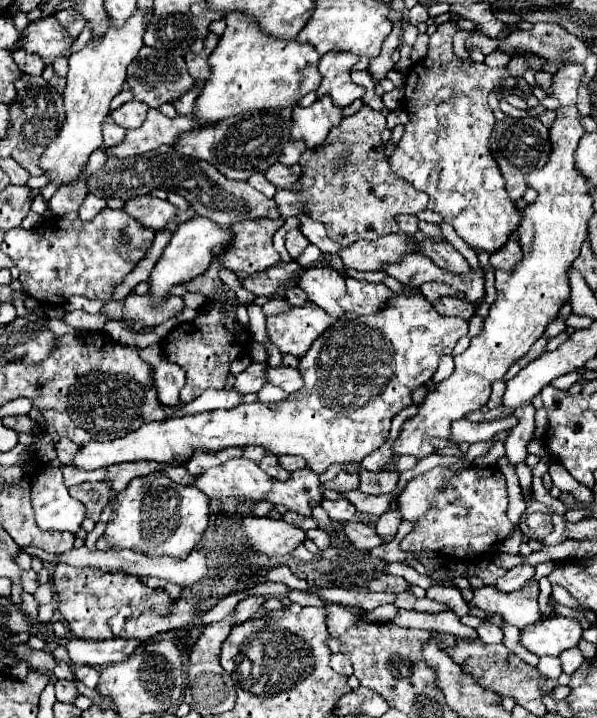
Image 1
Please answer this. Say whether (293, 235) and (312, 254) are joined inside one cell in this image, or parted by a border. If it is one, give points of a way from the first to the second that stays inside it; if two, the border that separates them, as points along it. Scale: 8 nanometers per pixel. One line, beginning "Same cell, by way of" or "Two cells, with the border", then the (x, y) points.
Two cells, with the border (295, 259), (311, 243)

